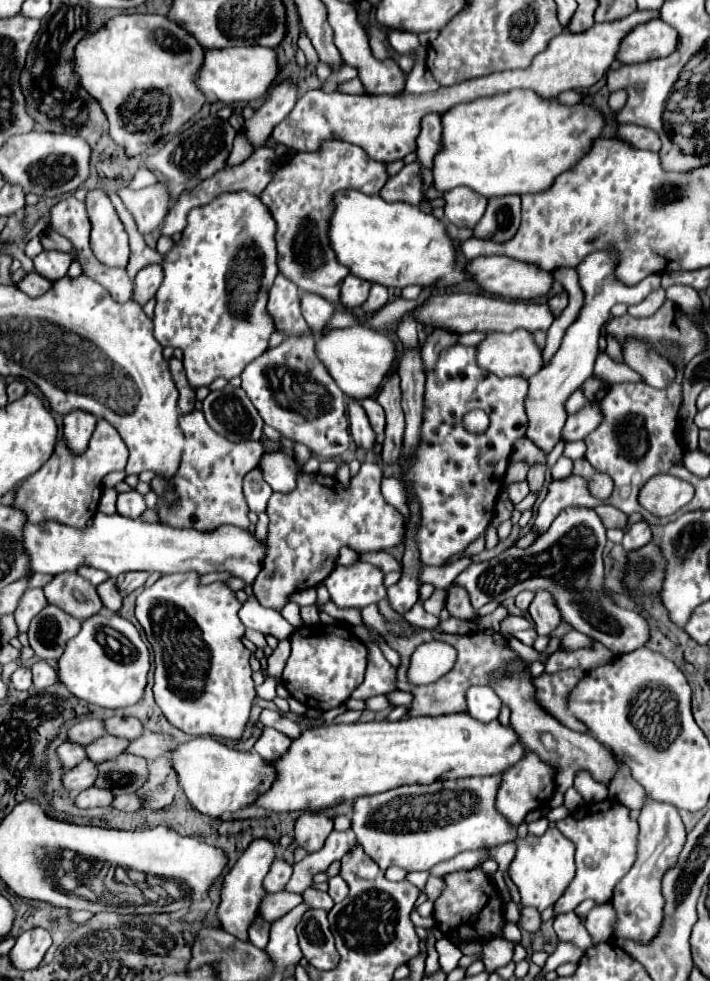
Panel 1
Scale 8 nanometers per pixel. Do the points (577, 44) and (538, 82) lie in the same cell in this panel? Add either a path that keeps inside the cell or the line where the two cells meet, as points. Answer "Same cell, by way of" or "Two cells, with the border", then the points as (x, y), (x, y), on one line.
Same cell, by way of (569, 61)

